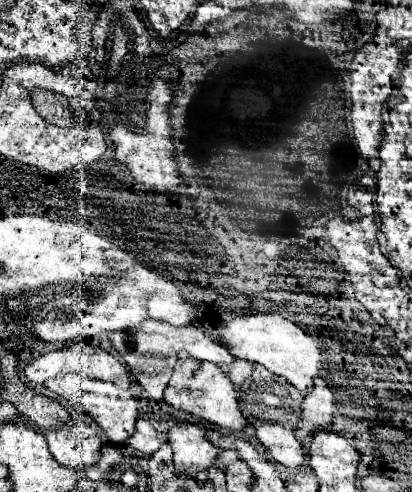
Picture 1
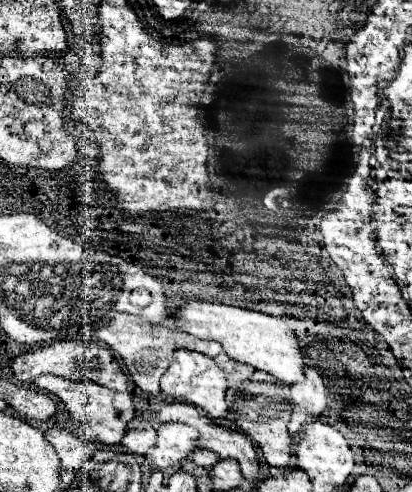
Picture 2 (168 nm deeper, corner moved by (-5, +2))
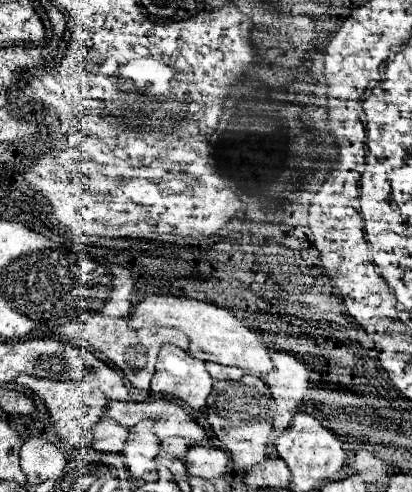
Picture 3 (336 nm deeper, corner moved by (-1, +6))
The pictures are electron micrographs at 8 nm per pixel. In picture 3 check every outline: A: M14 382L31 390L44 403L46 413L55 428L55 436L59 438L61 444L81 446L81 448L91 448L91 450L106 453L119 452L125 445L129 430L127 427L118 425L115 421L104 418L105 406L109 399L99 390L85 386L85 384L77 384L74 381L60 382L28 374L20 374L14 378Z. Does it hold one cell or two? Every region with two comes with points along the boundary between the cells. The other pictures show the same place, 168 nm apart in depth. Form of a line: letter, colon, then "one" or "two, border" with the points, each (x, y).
A: two, border (103, 417), (92, 427), (92, 439), (81, 446)

